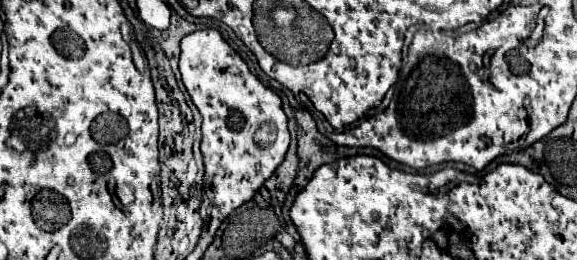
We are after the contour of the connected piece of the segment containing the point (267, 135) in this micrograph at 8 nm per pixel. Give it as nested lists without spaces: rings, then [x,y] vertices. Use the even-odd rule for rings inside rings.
[[[206,28],[182,38],[180,44],[180,74],[182,82],[202,114],[202,156],[206,164],[206,178],[200,218],[204,228],[214,234],[222,220],[248,202],[254,192],[274,174],[286,156],[290,134],[288,120],[282,110],[278,94],[260,84],[248,70],[246,62],[224,42],[218,30]],[[238,112],[242,126],[234,128],[230,116]],[[262,126],[262,146],[254,140],[256,130]]]

